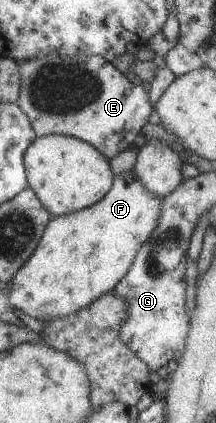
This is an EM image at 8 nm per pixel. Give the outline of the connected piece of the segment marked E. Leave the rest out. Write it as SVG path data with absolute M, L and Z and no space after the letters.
M47 53L27 61L18 61L20 92L16 106L27 116L37 137L44 135L64 135L74 137L93 146L102 156L110 159L128 148L132 141L140 141L140 128L144 126L153 106L148 103L147 93L139 81L118 71L100 55L58 55Z

